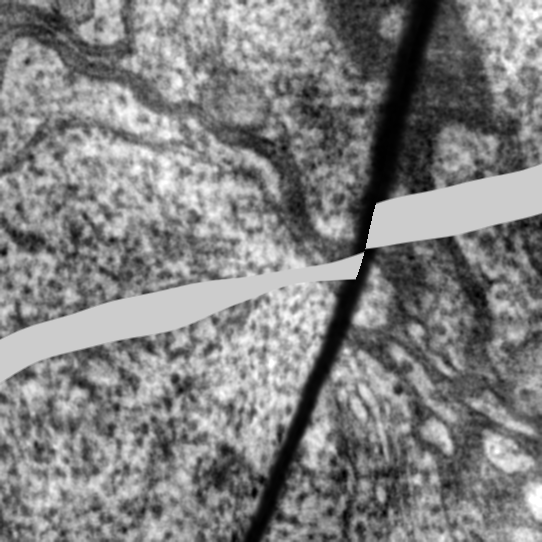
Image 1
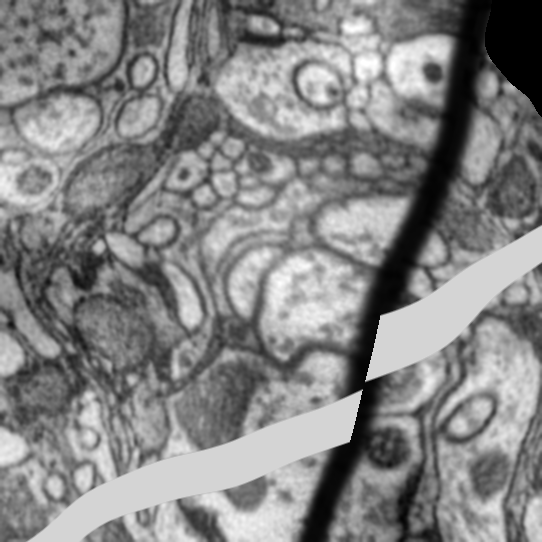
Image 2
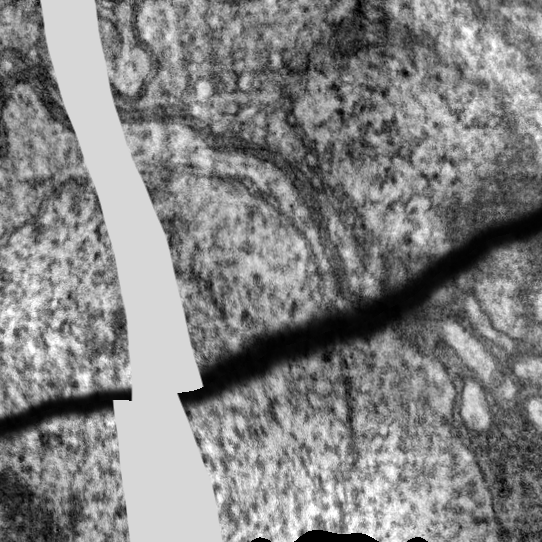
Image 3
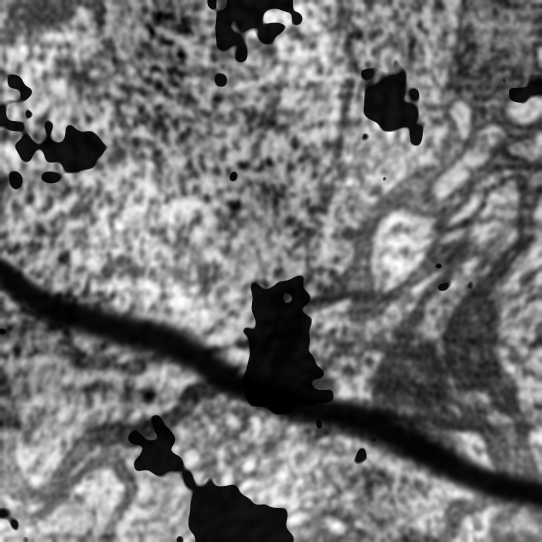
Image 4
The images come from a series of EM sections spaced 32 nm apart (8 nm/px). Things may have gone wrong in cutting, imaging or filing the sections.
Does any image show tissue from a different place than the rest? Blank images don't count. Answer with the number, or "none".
2

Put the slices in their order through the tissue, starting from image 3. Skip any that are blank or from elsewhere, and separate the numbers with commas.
3, 4, 1

